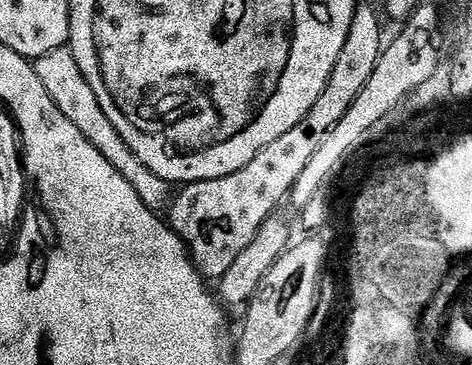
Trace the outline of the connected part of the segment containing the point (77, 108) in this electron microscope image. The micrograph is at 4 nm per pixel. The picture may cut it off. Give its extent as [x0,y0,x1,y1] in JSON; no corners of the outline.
[34,48,170,211]

